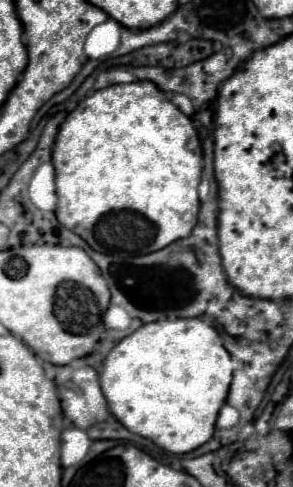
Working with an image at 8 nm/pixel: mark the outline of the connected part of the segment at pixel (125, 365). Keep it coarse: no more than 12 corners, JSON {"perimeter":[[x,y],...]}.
{"perimeter":[[204,319],[154,321],[104,359],[132,433],[204,445],[234,379]]}

